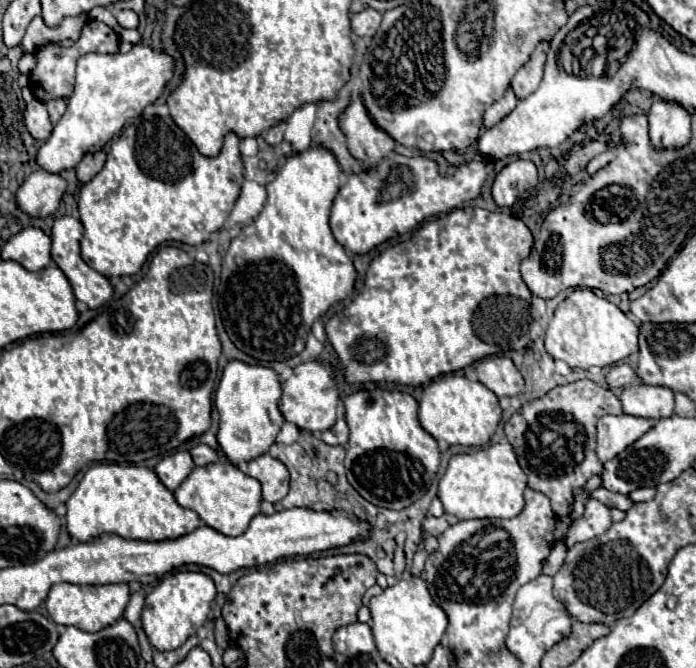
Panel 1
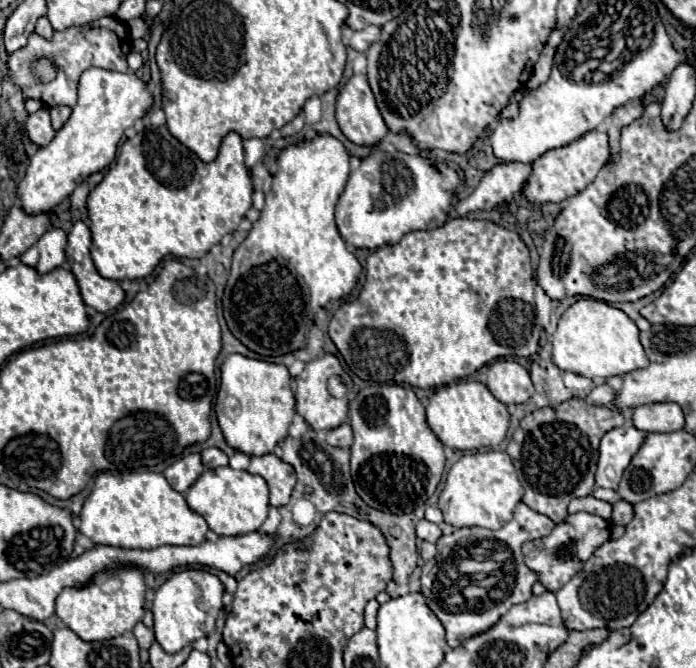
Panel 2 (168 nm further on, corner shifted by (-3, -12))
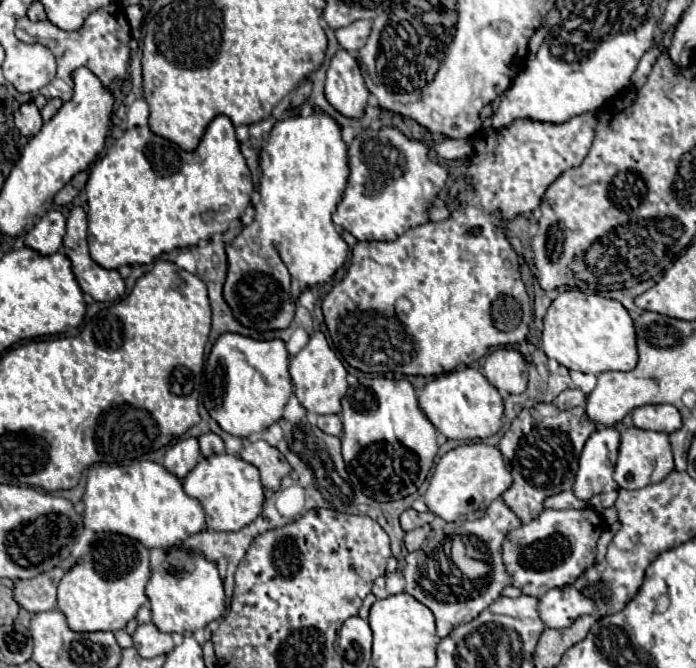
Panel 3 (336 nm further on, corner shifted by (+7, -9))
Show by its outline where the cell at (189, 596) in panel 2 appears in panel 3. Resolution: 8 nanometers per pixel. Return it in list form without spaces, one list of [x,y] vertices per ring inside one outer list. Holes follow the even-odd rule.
[[[177,547],[167,553],[167,559],[153,569],[147,583],[147,597],[151,601],[153,623],[165,633],[187,633],[203,629],[211,621],[225,615],[225,589],[217,565],[197,549]]]

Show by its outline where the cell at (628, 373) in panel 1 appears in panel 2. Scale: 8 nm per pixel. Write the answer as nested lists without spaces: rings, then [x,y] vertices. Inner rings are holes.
[[[601,384],[601,386],[597,386],[597,388],[587,396],[587,404],[595,404],[595,406],[611,406],[615,398],[617,398],[617,390],[611,388],[609,384]]]

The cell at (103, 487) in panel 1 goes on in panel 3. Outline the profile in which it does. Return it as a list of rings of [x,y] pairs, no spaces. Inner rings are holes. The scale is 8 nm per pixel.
[[[137,461],[121,467],[109,467],[103,463],[91,465],[83,503],[85,527],[93,531],[125,533],[149,549],[173,547],[177,541],[185,541],[205,529],[205,511],[201,503],[185,495],[181,481],[153,461]]]

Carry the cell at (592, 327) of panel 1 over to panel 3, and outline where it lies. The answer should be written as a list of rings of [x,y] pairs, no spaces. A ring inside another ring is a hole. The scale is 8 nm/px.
[[[571,289],[553,299],[543,323],[545,355],[571,371],[599,375],[603,371],[631,371],[637,365],[633,319],[619,301]]]

